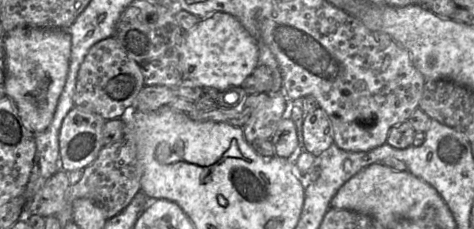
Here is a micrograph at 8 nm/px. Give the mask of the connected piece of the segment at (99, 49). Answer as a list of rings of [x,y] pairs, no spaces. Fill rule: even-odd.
[[[109,37],[94,44],[81,64],[77,74],[74,104],[105,120],[120,118],[144,86],[140,66],[127,55],[114,37]]]

